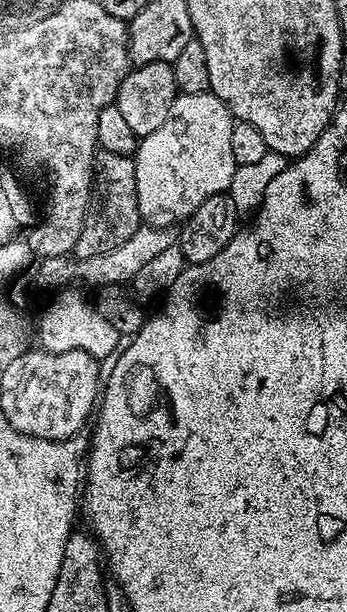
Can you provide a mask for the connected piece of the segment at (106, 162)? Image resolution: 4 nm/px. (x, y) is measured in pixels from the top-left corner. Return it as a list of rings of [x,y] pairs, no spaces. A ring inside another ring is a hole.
[[[99,150],[93,160],[93,183],[80,243],[102,245],[103,252],[112,252],[124,245],[141,223],[135,160],[131,156]]]

